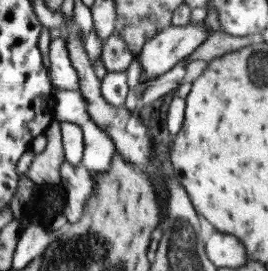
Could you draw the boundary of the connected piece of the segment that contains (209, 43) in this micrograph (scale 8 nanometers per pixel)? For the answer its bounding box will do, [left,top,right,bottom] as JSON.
[186,30,252,62]

